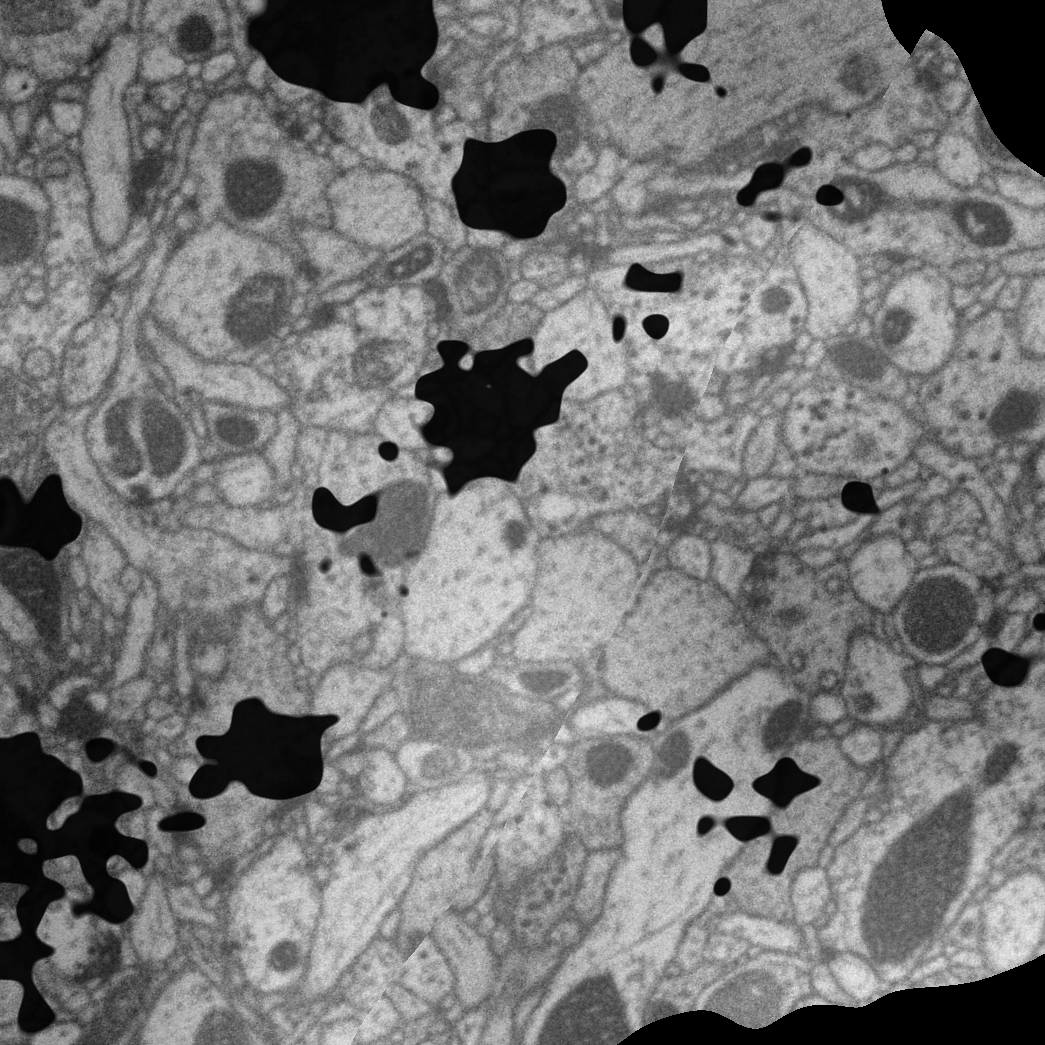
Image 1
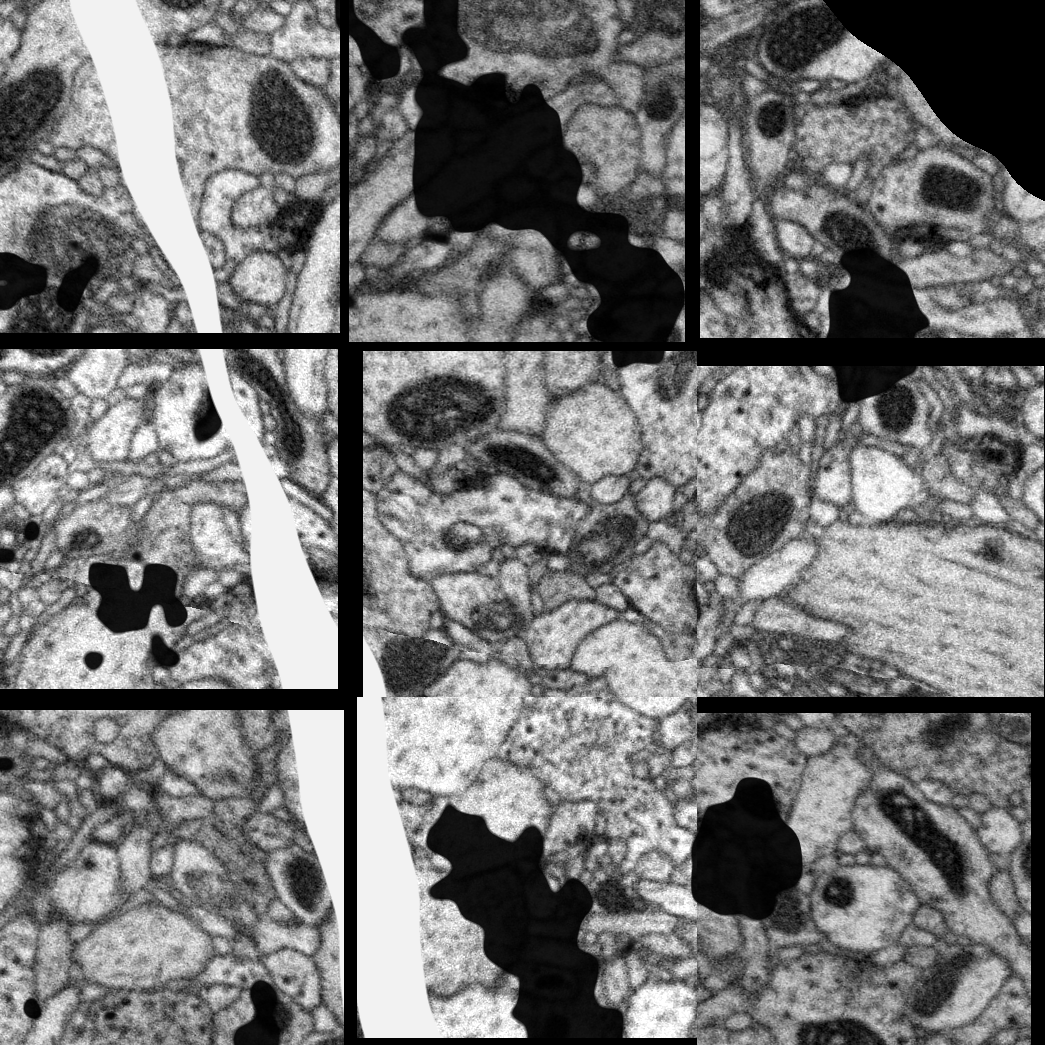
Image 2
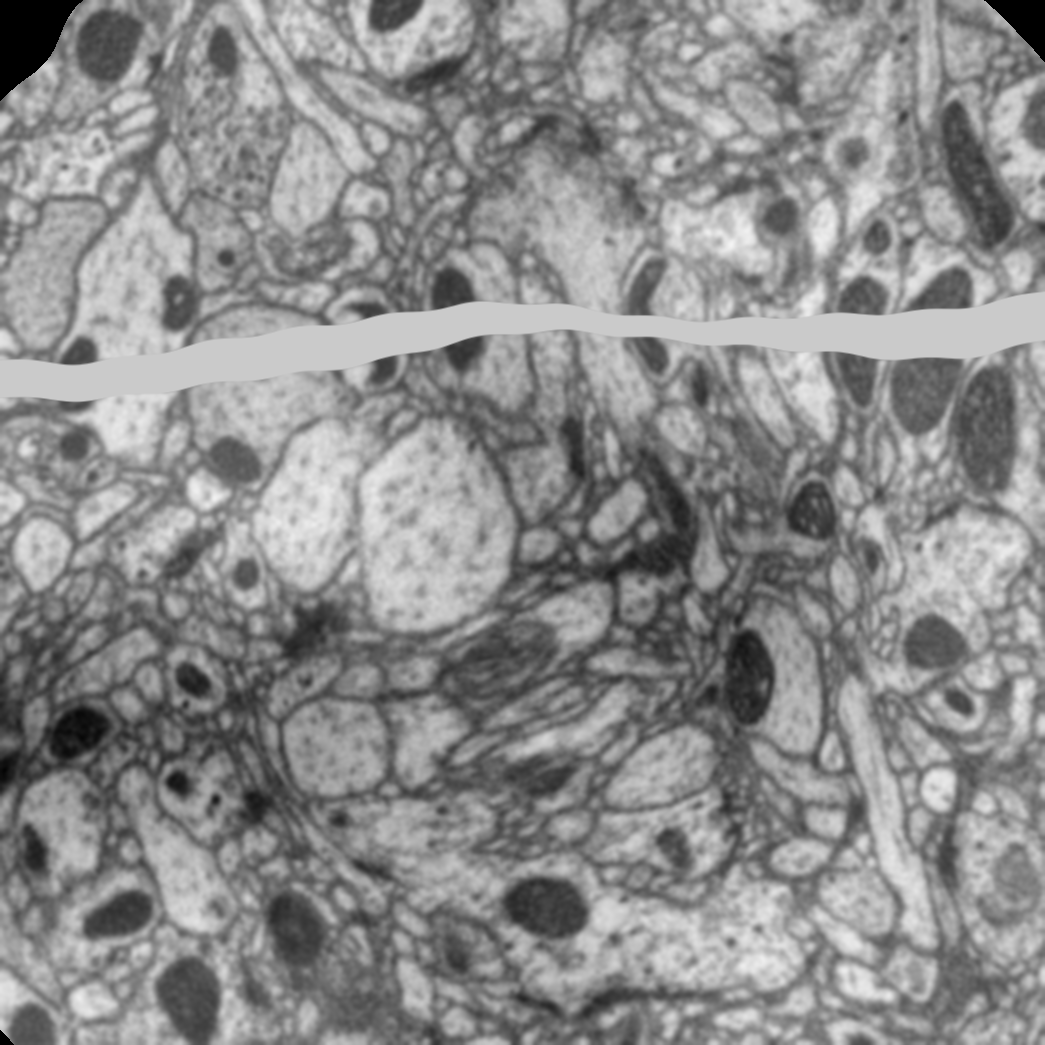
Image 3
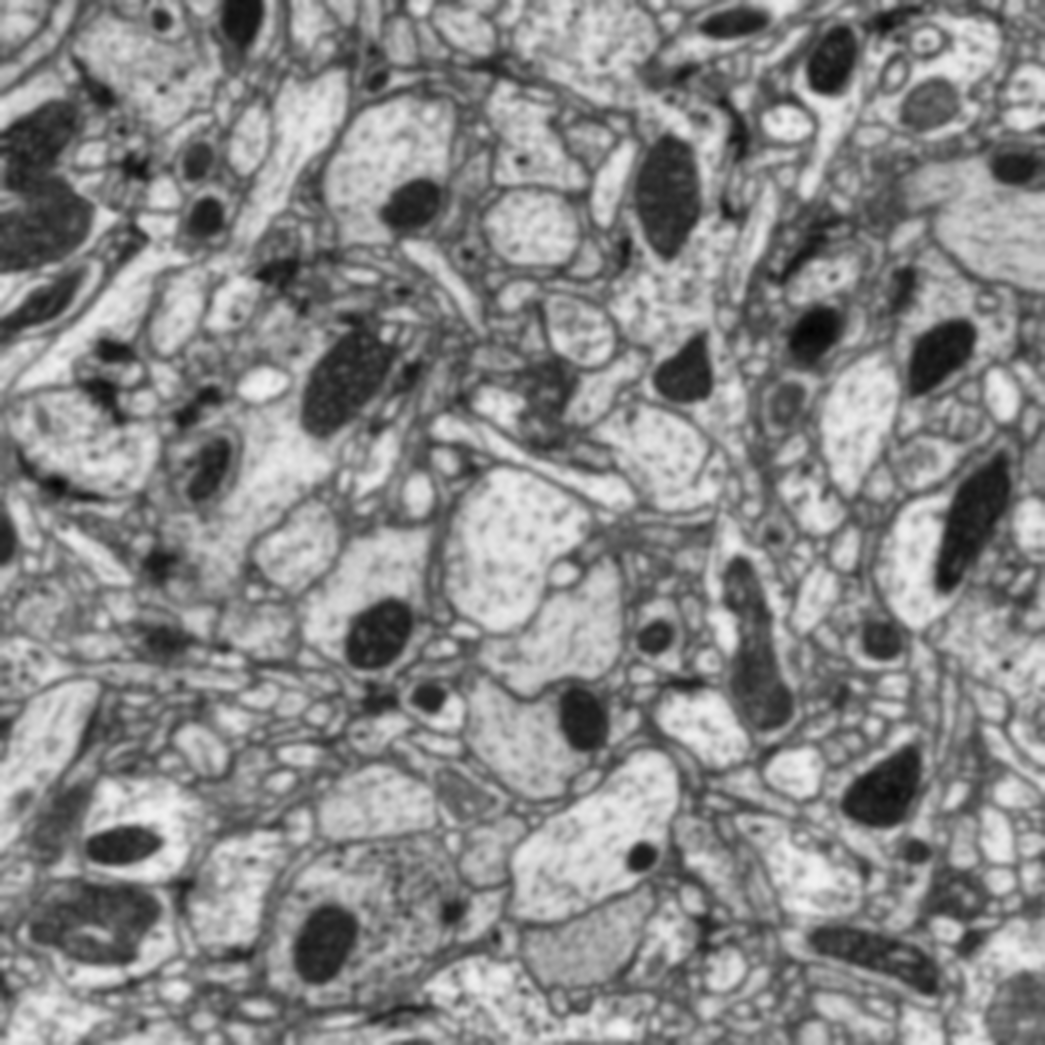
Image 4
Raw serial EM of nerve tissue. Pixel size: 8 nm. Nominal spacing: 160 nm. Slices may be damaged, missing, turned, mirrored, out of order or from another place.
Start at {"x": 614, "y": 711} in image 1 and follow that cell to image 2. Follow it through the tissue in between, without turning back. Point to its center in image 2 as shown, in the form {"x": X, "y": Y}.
{"x": 294, "y": 974}

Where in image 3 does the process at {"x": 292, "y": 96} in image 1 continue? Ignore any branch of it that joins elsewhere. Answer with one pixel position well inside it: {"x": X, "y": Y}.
{"x": 803, "y": 856}

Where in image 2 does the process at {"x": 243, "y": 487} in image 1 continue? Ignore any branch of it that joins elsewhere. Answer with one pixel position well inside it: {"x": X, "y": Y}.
{"x": 302, "y": 523}

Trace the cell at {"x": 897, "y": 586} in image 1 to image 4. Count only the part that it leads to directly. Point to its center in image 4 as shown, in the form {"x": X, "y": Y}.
{"x": 794, "y": 771}

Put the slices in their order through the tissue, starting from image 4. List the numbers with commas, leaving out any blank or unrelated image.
4, 3, 2, 1

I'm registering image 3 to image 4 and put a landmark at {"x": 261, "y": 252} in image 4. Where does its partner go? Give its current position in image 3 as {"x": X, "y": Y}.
{"x": 779, "y": 538}

